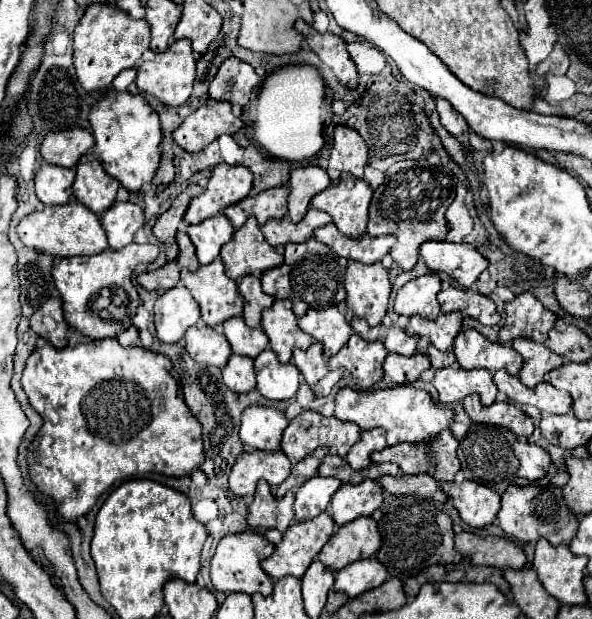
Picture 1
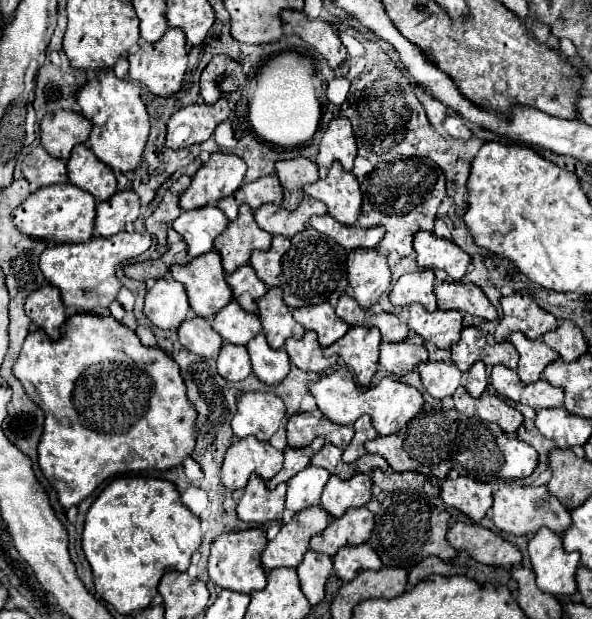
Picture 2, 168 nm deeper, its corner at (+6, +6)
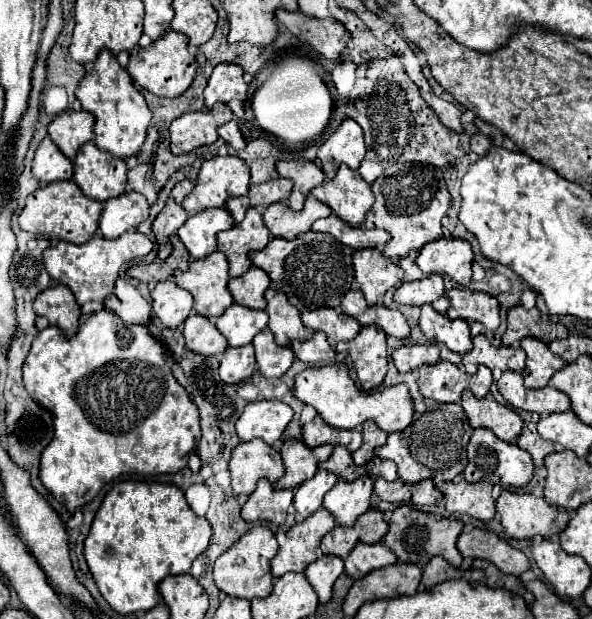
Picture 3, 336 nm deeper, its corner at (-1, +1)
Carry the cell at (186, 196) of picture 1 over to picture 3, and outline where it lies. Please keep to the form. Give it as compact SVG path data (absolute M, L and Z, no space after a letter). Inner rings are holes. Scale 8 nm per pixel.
M179 183L175 185L173 193L169 195L167 199L167 205L165 209L155 217L153 221L153 233L157 237L157 243L159 243L159 253L157 257L161 261L165 261L169 255L171 255L171 241L169 237L183 225L183 221L187 219L187 213L181 205L181 201L185 199L185 195L191 191L191 187L185 187L185 183Z

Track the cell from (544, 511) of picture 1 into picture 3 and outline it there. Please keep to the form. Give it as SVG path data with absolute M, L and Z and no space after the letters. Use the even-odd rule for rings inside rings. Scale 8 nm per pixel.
M503 489L497 499L497 513L501 515L501 525L511 539L533 539L559 535L569 523L569 515L561 507L549 505L543 497L533 497L529 493L515 493Z

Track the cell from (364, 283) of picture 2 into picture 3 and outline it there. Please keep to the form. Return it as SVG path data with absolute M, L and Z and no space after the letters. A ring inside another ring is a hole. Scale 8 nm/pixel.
M379 249L355 251L353 269L355 281L359 283L369 305L377 305L379 299L403 279L403 269Z

